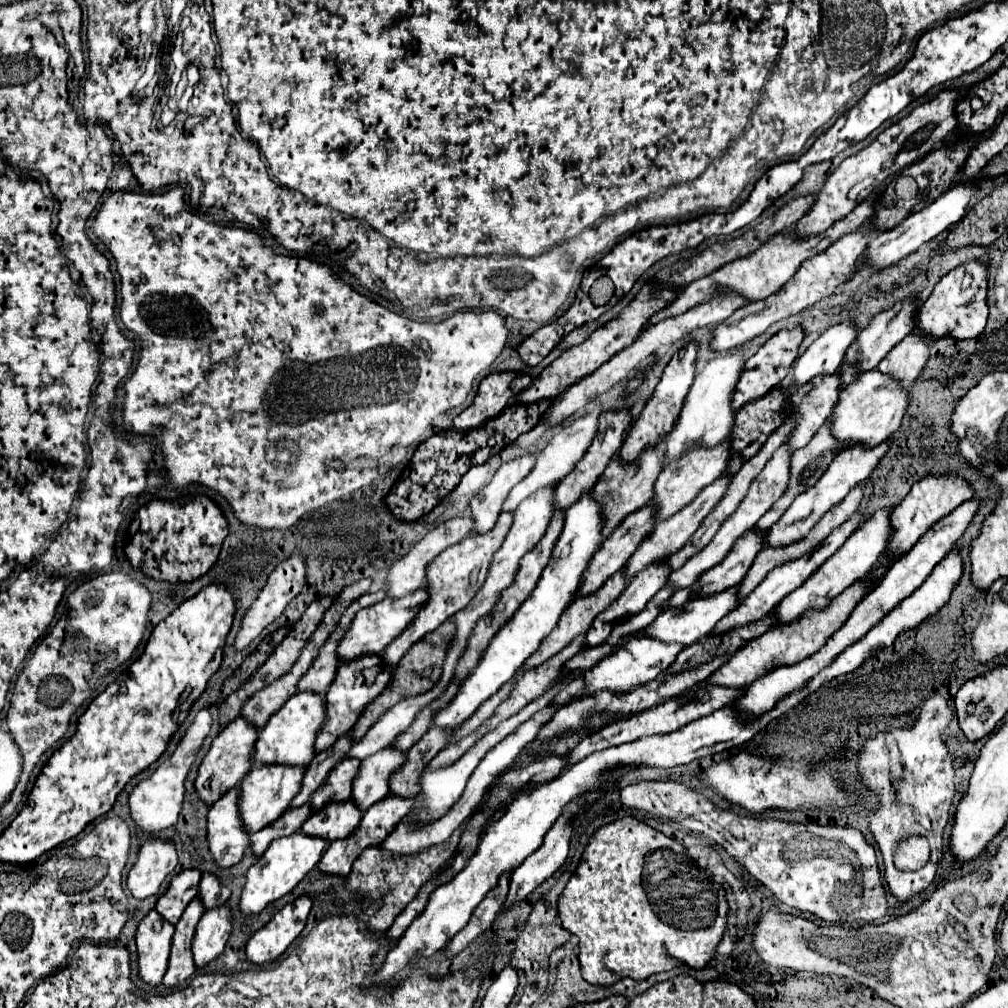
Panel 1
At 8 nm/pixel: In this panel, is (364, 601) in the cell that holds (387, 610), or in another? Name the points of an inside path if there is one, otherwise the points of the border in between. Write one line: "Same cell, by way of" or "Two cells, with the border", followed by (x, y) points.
Two cells, with the border (340, 663), (337, 656), (338, 643), (350, 628), (356, 613), (360, 609), (371, 607), (387, 598)

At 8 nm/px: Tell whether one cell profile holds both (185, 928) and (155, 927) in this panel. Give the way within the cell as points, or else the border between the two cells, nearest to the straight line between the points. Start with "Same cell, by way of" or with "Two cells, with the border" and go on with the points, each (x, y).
Two cells, with the border (161, 983), (168, 968), (171, 942), (174, 936), (175, 926)

